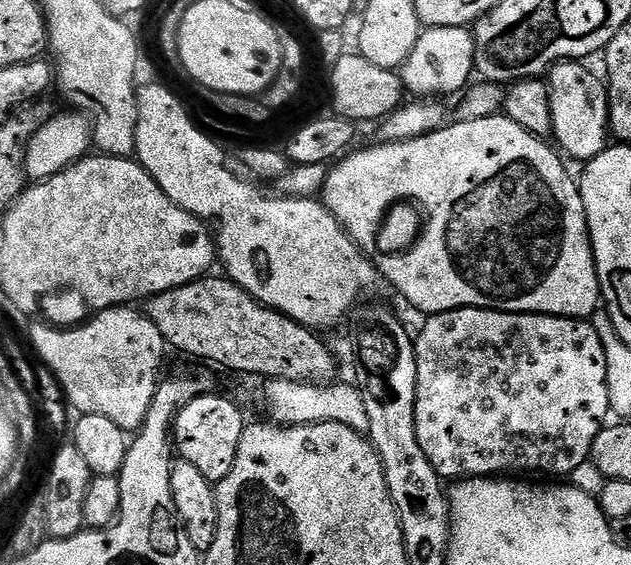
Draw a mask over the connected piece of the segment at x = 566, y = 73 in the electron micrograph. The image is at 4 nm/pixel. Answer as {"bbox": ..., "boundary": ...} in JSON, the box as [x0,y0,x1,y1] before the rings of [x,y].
{"bbox":[546,61,611,163],"boundary":[[[560,61],[551,66],[546,78],[547,90],[551,93],[554,144],[568,158],[571,156],[578,163],[589,162],[608,148],[611,119],[611,111],[607,107],[606,84],[601,80],[600,74],[598,77],[597,74],[590,73],[585,66],[578,61]]]}

